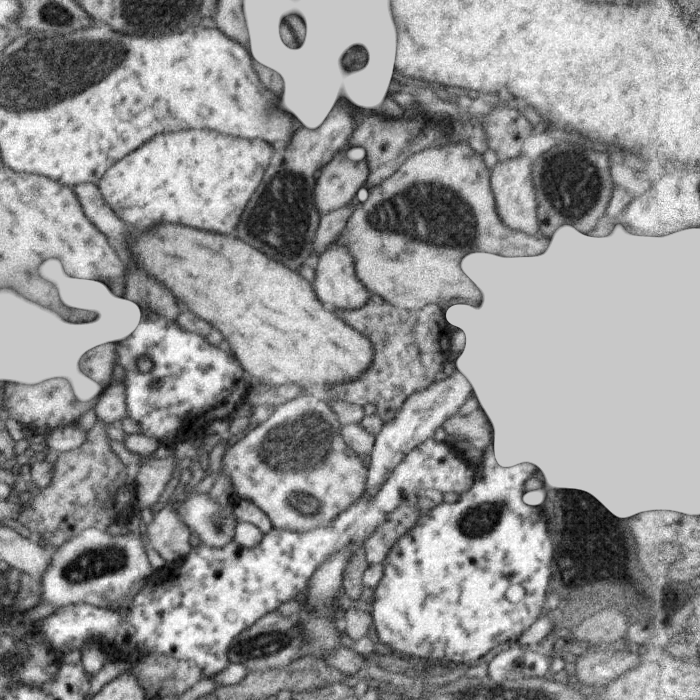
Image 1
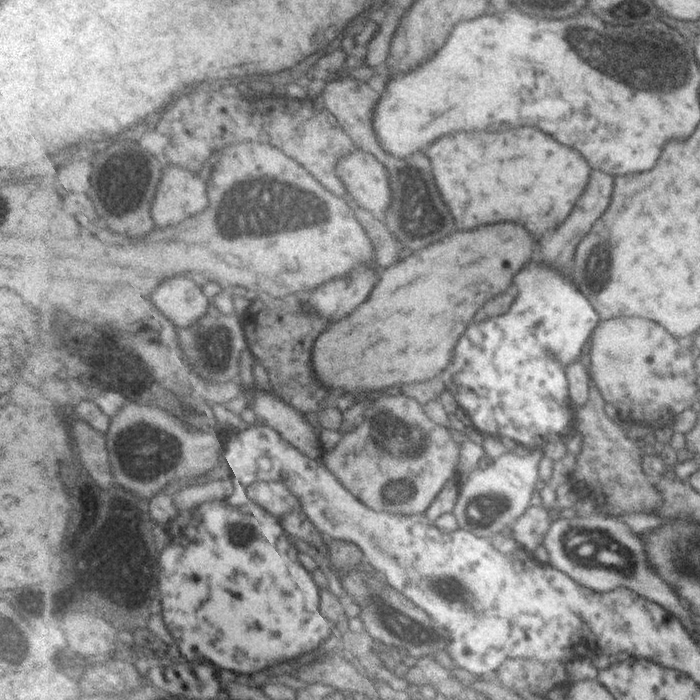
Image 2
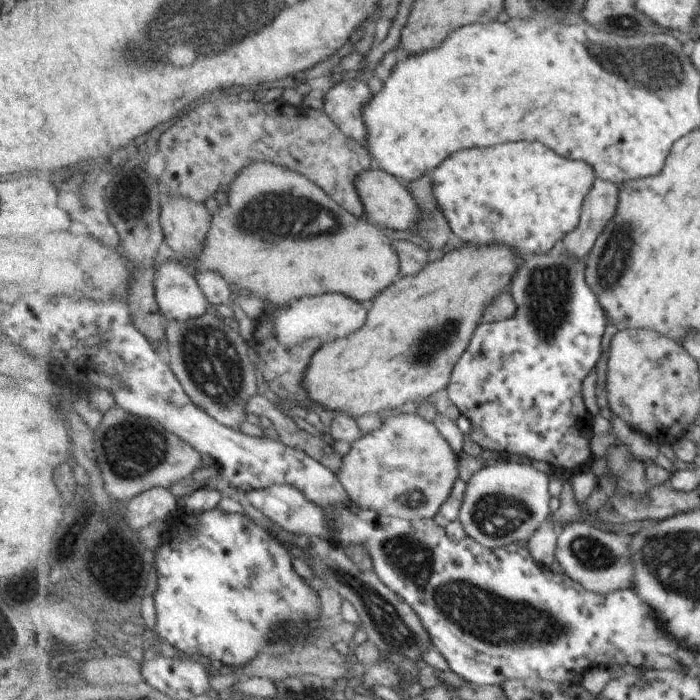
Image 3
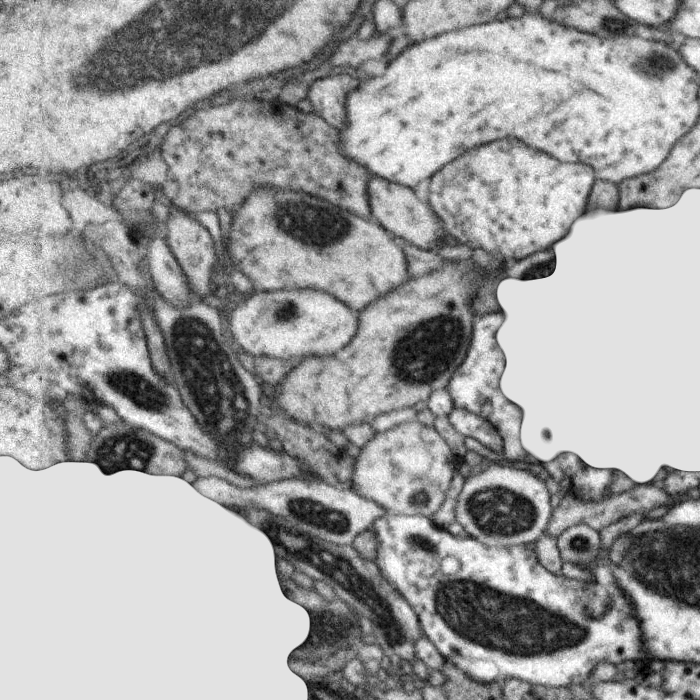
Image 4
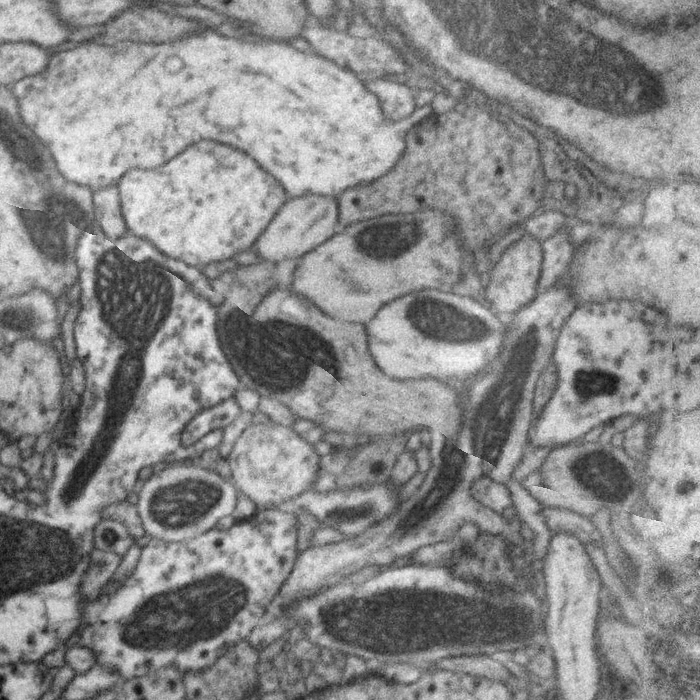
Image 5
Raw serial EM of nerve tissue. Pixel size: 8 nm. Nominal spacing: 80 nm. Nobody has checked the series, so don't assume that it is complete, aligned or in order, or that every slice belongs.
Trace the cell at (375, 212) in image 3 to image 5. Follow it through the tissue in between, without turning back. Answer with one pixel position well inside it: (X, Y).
(300, 224)

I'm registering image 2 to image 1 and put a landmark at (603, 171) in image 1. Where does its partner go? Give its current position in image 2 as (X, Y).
(90, 161)

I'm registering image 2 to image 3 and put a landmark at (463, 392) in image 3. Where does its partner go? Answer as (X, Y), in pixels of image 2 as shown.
(457, 382)

